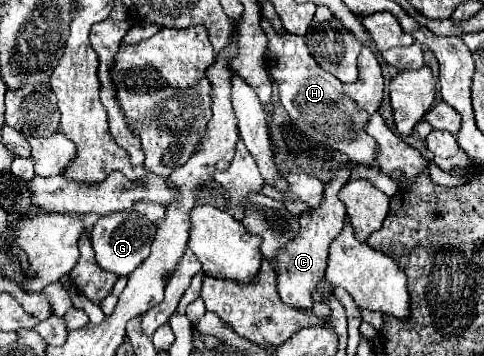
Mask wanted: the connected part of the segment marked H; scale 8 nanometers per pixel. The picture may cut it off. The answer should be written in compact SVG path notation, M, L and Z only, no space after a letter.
M266 19L262 27L268 35L268 73L278 83L280 99L292 121L312 139L336 147L336 151L346 153L352 161L362 165L372 165L376 159L376 141L364 131L368 113L364 113L352 99L342 93L342 83L324 71L308 53L304 37L300 35L276 35Z

